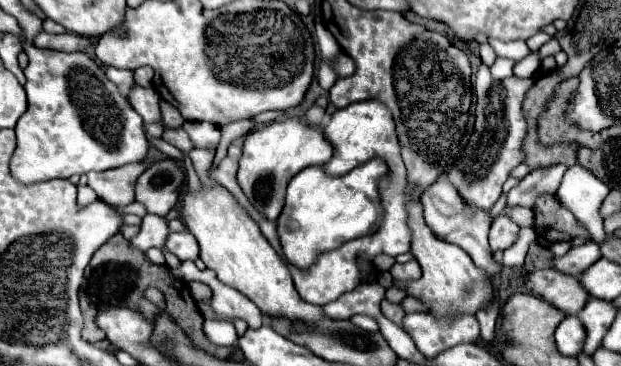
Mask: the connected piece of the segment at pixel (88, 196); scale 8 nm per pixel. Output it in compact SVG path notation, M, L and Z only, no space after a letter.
M79 186L77 204L79 204L79 206L89 206L91 202L95 202L95 192L93 192L89 186Z

